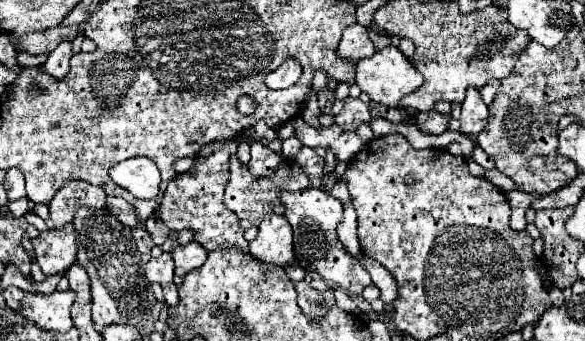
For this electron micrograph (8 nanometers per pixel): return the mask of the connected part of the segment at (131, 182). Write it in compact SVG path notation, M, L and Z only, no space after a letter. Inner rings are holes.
M133 157L117 163L111 169L111 179L137 199L153 199L161 183L157 165L147 157Z

